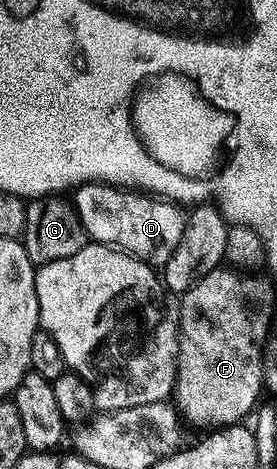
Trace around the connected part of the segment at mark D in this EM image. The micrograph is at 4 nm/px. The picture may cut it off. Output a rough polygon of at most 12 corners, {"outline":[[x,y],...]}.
{"outline":[[85,184],[74,205],[93,243],[153,268],[186,221],[144,192]]}

